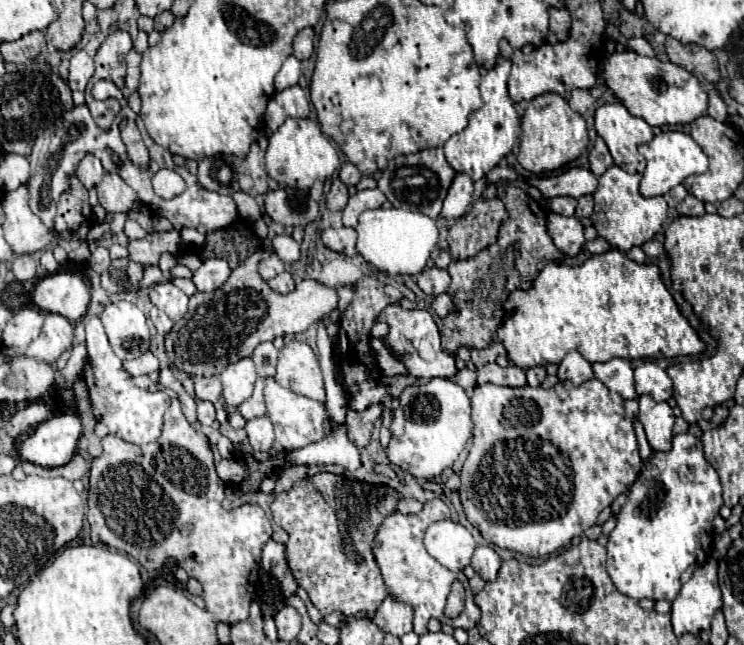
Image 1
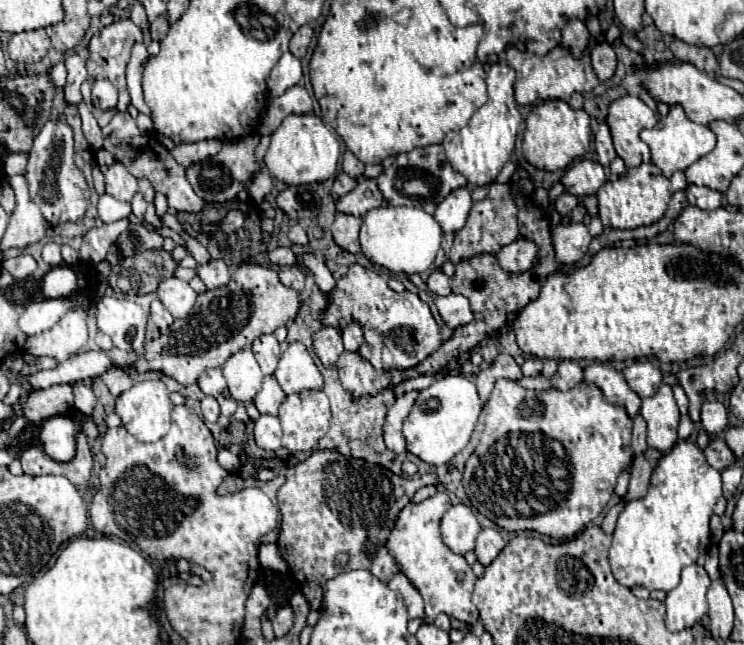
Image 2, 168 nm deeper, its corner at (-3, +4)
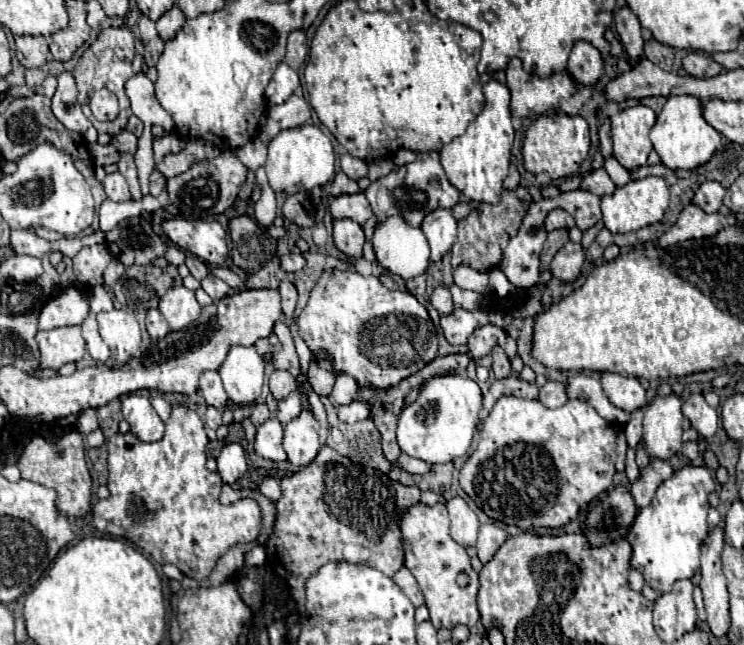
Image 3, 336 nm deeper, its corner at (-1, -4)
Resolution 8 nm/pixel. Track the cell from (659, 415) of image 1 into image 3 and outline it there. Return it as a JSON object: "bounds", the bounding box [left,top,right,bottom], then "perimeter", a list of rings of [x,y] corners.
{"bounds":[643,395,681,461],"perimeter":[[[657,395],[643,407],[643,443],[651,457],[667,461],[681,447],[681,399],[677,395]]]}

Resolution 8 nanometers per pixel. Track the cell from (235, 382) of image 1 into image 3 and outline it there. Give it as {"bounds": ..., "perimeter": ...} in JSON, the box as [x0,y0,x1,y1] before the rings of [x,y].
{"bounds":[219,347,265,405],"perimeter":[[[233,347],[229,351],[219,375],[235,405],[251,405],[259,399],[265,379],[263,365],[263,357],[255,351],[255,347]]]}

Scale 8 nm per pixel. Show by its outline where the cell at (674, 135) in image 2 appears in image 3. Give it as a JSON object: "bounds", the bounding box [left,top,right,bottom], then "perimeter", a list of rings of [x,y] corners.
{"bounds":[651,95,723,169],"perimeter":[[[691,95],[669,97],[663,111],[657,117],[655,127],[651,129],[651,143],[661,157],[661,163],[669,169],[697,169],[707,163],[713,153],[723,145],[723,137],[703,119],[701,101]]]}

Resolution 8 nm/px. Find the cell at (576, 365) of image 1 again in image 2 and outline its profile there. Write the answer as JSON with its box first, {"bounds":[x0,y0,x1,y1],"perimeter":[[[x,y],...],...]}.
{"bounds":[551,359,583,391],"perimeter":[[[565,359],[565,361],[559,363],[557,373],[551,377],[551,387],[559,389],[559,391],[567,391],[567,389],[573,389],[581,381],[583,381],[581,365],[575,363],[575,361]]]}

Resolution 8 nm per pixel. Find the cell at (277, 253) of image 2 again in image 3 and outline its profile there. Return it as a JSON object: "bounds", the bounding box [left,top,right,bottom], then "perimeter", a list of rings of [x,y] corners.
{"bounds":[281,251,305,273],"perimeter":[[[293,251],[293,253],[287,253],[281,257],[281,269],[285,273],[295,273],[295,271],[301,271],[305,267],[305,259],[299,251]]]}

